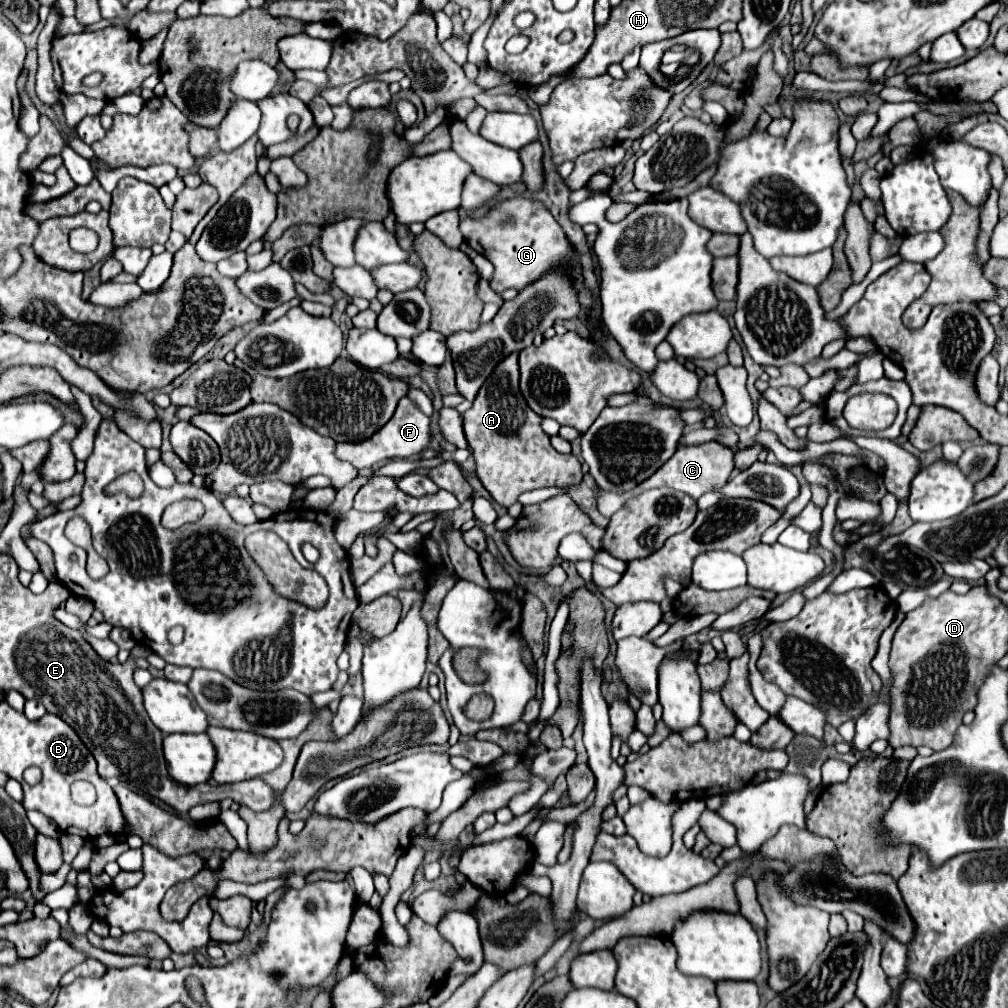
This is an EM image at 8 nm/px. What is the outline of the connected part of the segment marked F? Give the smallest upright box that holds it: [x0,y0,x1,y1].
[336,396,432,470]

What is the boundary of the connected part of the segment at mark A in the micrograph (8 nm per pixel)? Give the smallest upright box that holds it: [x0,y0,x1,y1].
[464,352,582,508]

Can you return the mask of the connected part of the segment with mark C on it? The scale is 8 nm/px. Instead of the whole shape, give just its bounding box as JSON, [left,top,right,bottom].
[634,442,734,500]

